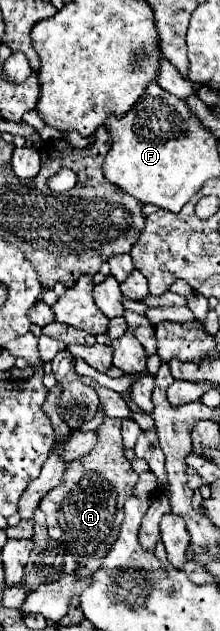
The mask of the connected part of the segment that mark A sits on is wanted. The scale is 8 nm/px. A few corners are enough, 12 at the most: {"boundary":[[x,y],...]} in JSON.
{"boundary":[[121,420],[41,498],[51,538],[105,558],[137,472]]}

